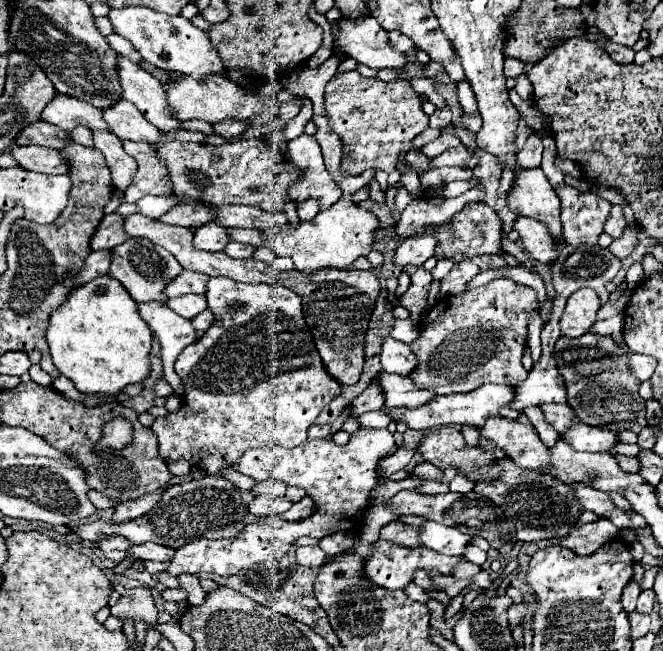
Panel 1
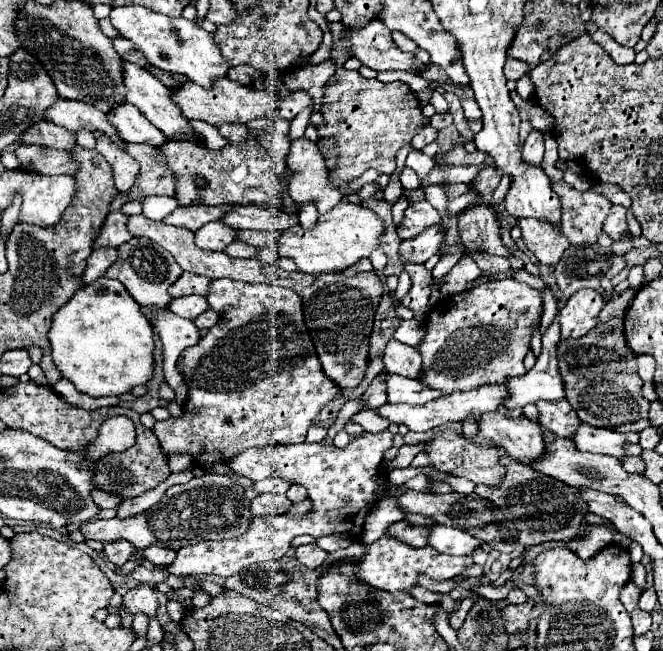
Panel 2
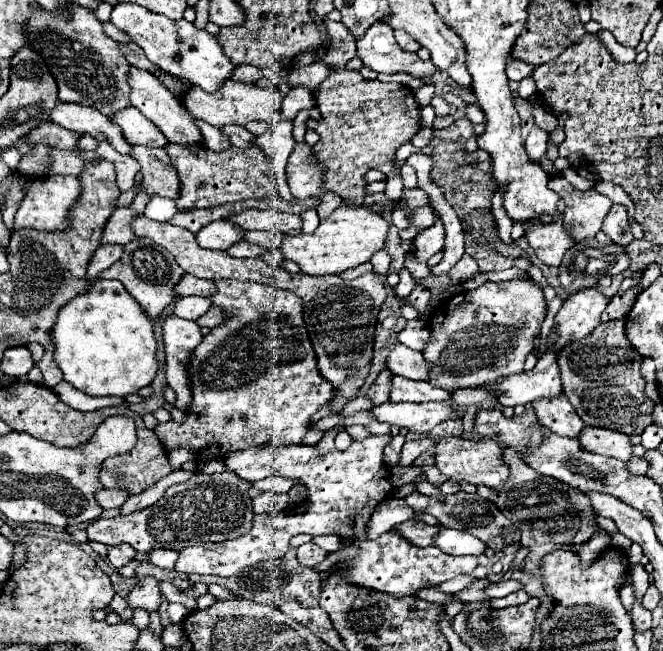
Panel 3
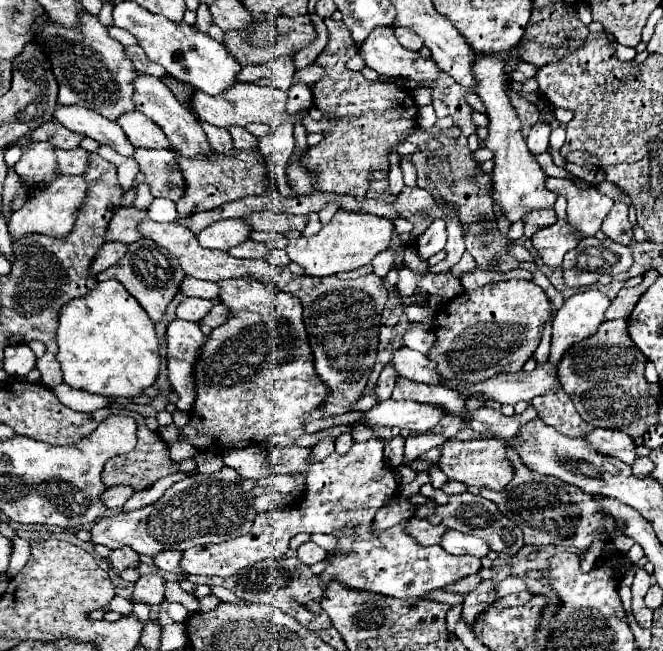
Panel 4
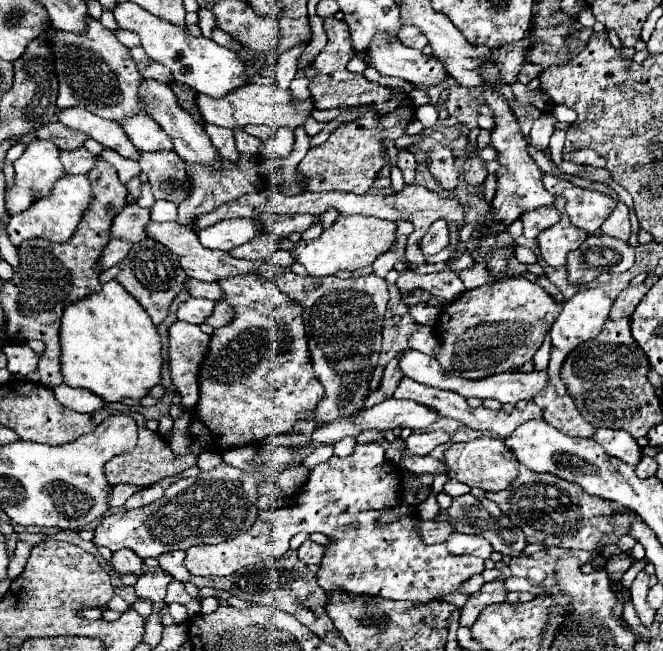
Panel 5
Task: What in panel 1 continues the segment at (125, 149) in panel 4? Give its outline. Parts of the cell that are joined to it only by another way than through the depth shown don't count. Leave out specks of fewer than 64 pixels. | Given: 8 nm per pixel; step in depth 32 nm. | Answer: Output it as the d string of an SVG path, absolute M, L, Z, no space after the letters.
M56 94L56 100L48 104L42 112L42 120L56 124L64 130L72 130L76 126L86 126L90 130L108 130L108 124L102 118L102 112L98 108L92 108L92 104L84 104L84 100L72 100L70 96Z

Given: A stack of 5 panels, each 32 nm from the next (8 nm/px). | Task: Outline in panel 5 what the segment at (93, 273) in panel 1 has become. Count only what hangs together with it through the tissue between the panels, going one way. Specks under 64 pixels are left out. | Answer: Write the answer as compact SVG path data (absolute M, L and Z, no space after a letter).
M120 238L110 240L108 246L106 246L104 252L102 252L100 268L106 270L106 268L112 268L114 264L118 264L118 262L128 254L130 248L132 248L132 242L128 242L128 240L120 240Z

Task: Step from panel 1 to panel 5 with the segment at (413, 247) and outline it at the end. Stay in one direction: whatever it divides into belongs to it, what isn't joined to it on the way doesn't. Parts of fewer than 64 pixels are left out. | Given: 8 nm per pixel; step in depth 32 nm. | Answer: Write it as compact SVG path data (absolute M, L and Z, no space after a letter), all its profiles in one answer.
M436 220L430 230L426 232L426 236L422 238L422 252L424 256L436 254L442 248L446 248L450 244L450 230L448 230L448 222L446 220Z

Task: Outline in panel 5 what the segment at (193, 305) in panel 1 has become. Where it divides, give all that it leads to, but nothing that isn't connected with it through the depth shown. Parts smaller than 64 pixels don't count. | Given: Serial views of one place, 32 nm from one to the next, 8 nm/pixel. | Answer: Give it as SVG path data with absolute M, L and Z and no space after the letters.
M188 298L180 308L178 308L178 320L188 322L188 324L204 324L204 320L212 314L216 302L204 300L204 298Z

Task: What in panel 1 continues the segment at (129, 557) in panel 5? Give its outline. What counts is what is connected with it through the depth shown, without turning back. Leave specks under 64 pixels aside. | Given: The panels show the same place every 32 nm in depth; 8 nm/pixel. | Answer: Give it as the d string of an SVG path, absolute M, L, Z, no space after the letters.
M124 538L98 540L98 544L100 544L100 550L104 552L104 556L106 556L108 560L116 562L116 564L120 564L120 562L124 562L124 560L128 558L128 548L130 548L130 544L128 544L128 540L124 540Z

